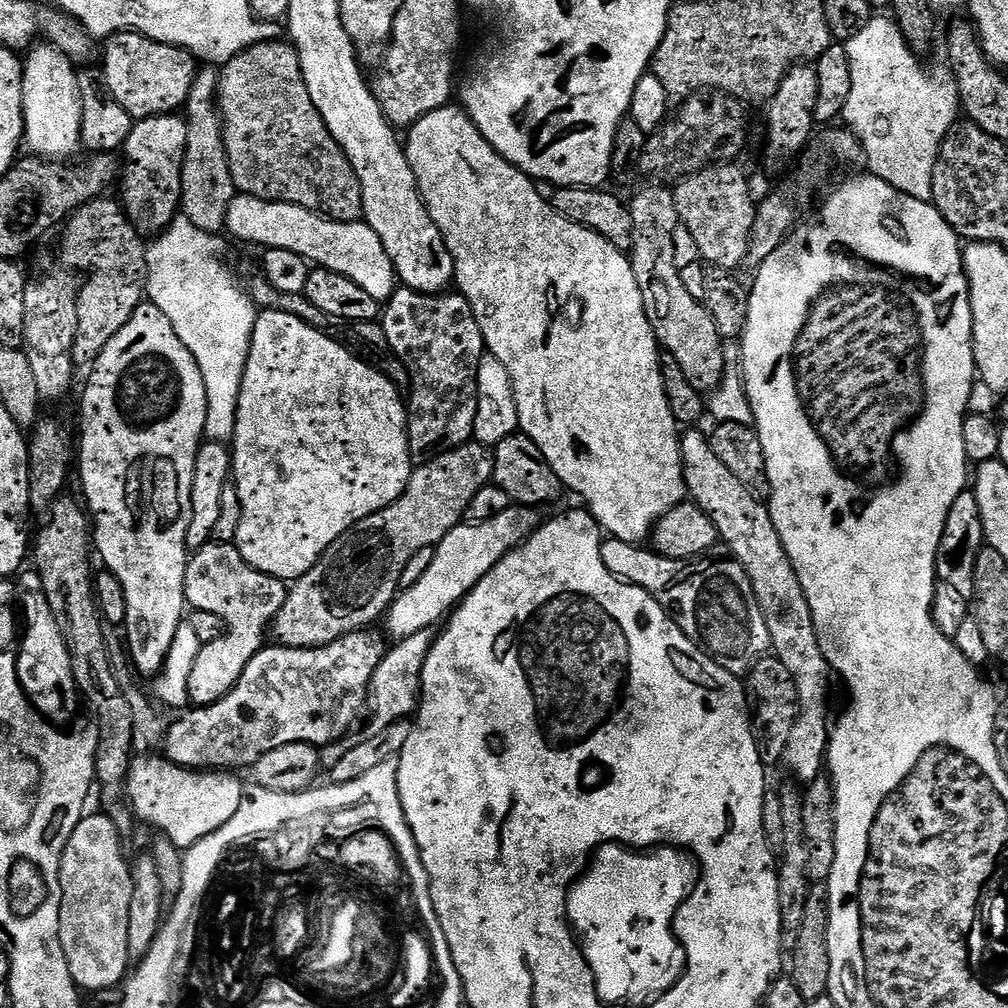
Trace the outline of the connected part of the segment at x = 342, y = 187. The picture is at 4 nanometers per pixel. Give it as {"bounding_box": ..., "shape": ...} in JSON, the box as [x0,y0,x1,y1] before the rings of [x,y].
{"bounding_box":[219,39,364,224],"shape":[[[278,39],[254,44],[223,65],[219,77],[224,145],[237,193],[297,204],[343,224],[359,221],[364,203],[358,174],[310,102],[310,90],[306,90],[300,59],[291,43]]]}

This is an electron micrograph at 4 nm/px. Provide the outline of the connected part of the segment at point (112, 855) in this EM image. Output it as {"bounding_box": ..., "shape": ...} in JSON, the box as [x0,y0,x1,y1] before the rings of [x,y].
{"bounding_box":[60,814,132,994],"shape":[[[88,814],[80,819],[74,834],[70,834],[66,842],[66,850],[60,859],[60,885],[62,886],[60,941],[76,987],[85,993],[103,994],[115,989],[117,987],[115,984],[119,985],[130,972],[126,929],[130,926],[132,869],[129,857],[124,857],[123,843],[125,844],[125,841],[110,817],[103,814],[97,814],[97,816]]]}

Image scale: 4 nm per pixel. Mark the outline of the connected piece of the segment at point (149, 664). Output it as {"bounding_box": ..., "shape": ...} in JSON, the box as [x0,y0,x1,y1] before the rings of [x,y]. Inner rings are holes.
{"bounding_box":[78,302,206,678],"shape":[[[141,302],[134,310],[130,322],[106,342],[106,350],[91,365],[88,376],[88,385],[84,388],[84,401],[80,404],[80,440],[78,436],[78,460],[80,456],[80,484],[84,487],[83,499],[86,501],[87,511],[90,513],[91,523],[94,525],[94,548],[100,551],[104,559],[103,567],[113,572],[122,582],[122,590],[126,590],[126,618],[124,624],[128,628],[126,632],[126,652],[130,657],[130,664],[137,673],[141,672],[149,678],[155,677],[160,669],[164,667],[170,646],[174,646],[174,638],[178,634],[178,626],[186,620],[186,601],[184,599],[184,579],[186,578],[186,566],[190,549],[186,542],[186,530],[190,526],[192,517],[192,483],[194,482],[194,462],[205,439],[204,427],[206,426],[206,385],[203,382],[202,371],[198,362],[190,350],[183,345],[182,339],[178,338],[174,326],[170,326],[170,318],[158,310],[150,302]]]}

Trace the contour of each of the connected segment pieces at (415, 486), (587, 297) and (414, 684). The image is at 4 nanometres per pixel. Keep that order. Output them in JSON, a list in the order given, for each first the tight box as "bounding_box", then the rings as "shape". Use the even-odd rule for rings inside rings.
[{"bounding_box":[270,442,493,648],"shape":[[[469,442],[419,465],[406,490],[395,502],[346,530],[310,571],[291,581],[286,602],[270,625],[271,635],[276,635],[285,648],[320,648],[348,632],[367,629],[379,616],[381,619],[401,591],[400,579],[402,570],[406,570],[406,562],[410,562],[418,550],[439,544],[450,530],[459,526],[467,517],[470,498],[492,480],[492,453],[493,449],[487,444]]]},{"bounding_box":[406,106,686,545],"shape":[[[445,106],[434,110],[411,125],[406,132],[406,151],[410,166],[414,170],[416,185],[420,188],[420,196],[428,207],[430,218],[434,218],[434,226],[438,226],[454,258],[455,287],[459,295],[468,299],[474,310],[474,318],[478,318],[485,349],[491,356],[498,358],[498,362],[502,362],[502,366],[506,366],[510,374],[514,402],[518,406],[519,431],[530,437],[534,446],[538,446],[538,450],[542,450],[546,462],[550,462],[554,474],[558,474],[561,485],[584,499],[583,507],[591,512],[597,524],[609,537],[639,545],[649,539],[657,520],[661,520],[674,506],[685,503],[686,489],[680,457],[682,432],[674,414],[670,414],[670,402],[666,398],[660,373],[662,348],[647,320],[632,261],[606,238],[602,238],[602,234],[578,222],[570,222],[561,212],[557,212],[549,201],[542,198],[542,194],[538,194],[536,181],[532,177],[526,175],[522,169],[515,168],[509,160],[502,158],[502,154],[498,154],[498,150],[494,150],[494,146],[490,146],[490,142],[486,142],[486,138],[480,133],[478,126],[474,126],[463,107],[452,107]]]},{"bounding_box":[366,628,434,733],"shape":[[[426,628],[418,634],[410,634],[405,640],[396,640],[393,648],[385,651],[382,662],[378,662],[378,670],[374,670],[372,681],[368,683],[368,698],[366,712],[368,720],[372,723],[373,733],[386,730],[395,720],[411,717],[418,707],[420,699],[420,679],[422,666],[432,648],[434,632]]]}]

